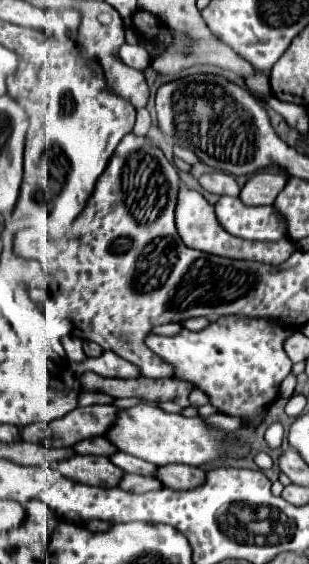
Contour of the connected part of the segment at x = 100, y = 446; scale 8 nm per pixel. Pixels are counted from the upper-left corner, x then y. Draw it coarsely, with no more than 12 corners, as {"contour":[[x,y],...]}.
{"contour":[[106,436],[72,446],[76,454],[112,456],[118,448]]}

